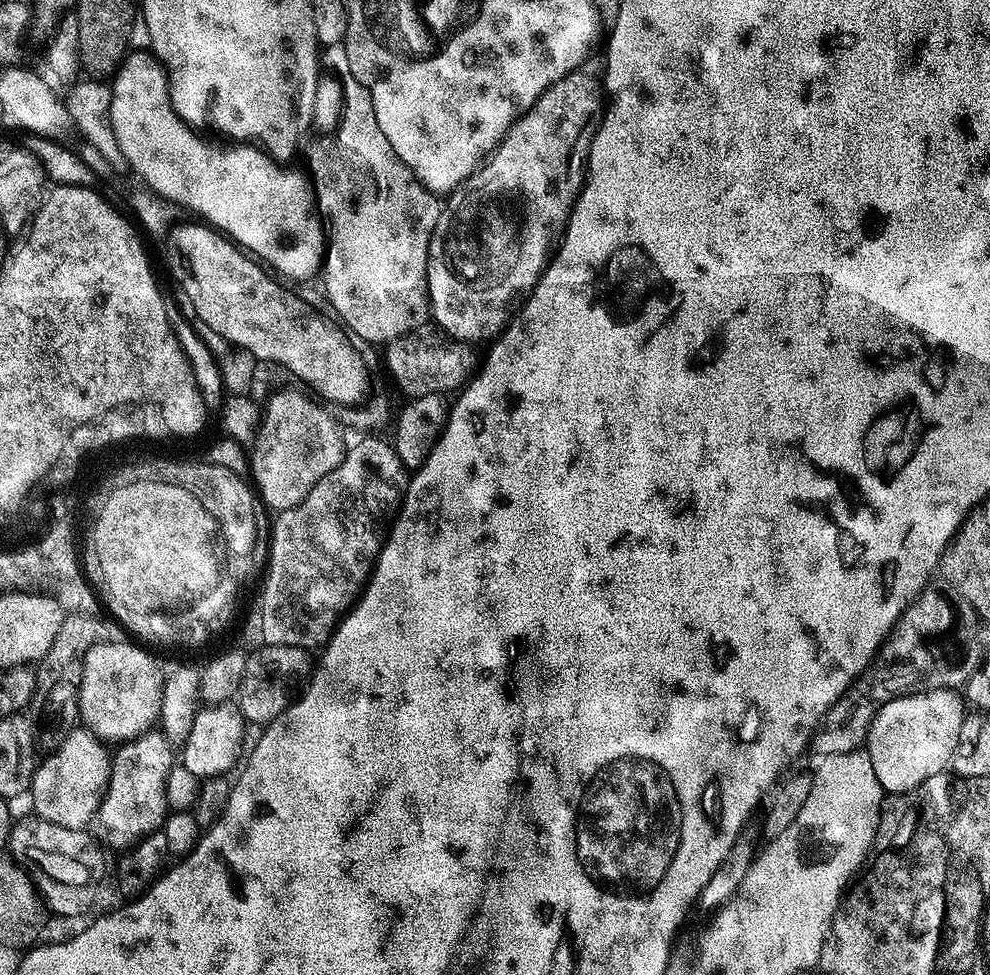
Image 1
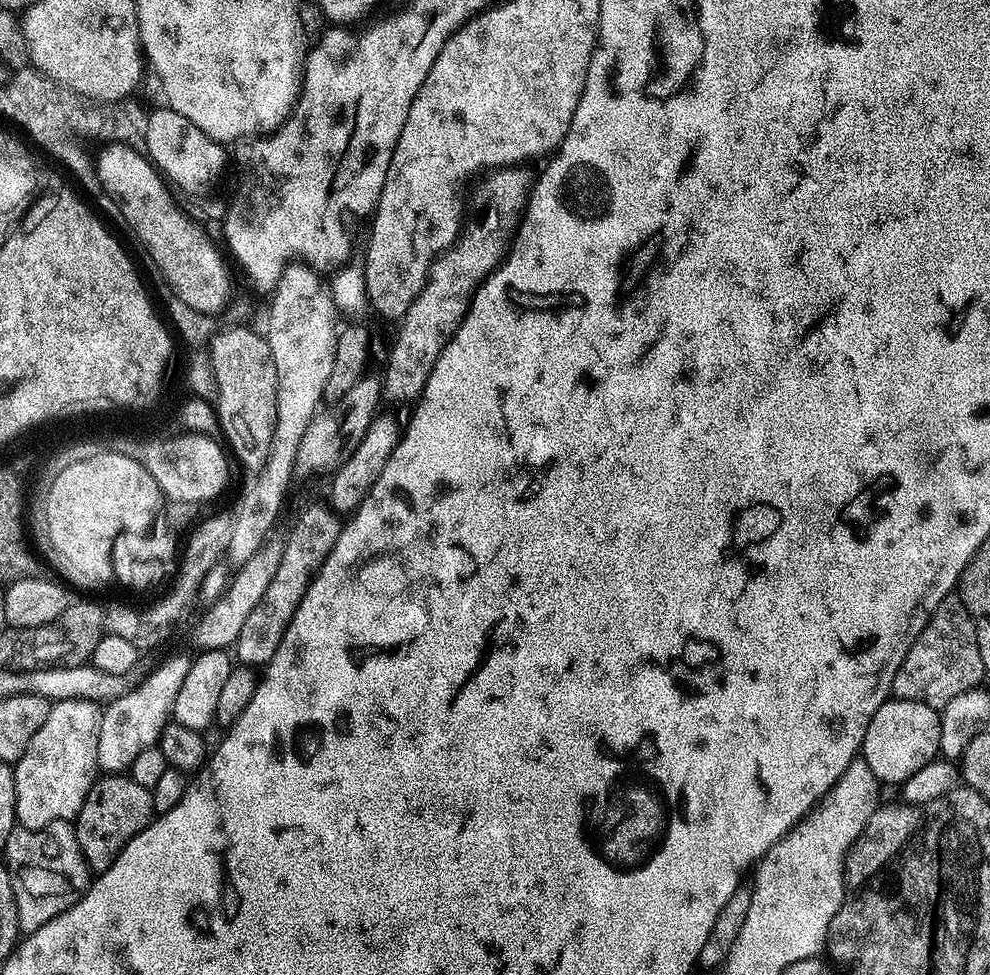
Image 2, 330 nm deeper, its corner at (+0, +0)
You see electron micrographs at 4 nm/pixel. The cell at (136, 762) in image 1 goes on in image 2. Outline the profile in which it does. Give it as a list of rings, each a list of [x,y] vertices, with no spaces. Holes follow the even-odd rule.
[[[191,655],[166,657],[157,668],[149,671],[142,683],[130,690],[130,694],[122,694],[122,698],[110,702],[101,711],[98,762],[105,773],[127,773],[142,750],[159,745],[162,730],[170,723],[174,698],[178,698],[178,690],[182,690],[182,682],[186,674],[190,674],[192,662]]]

